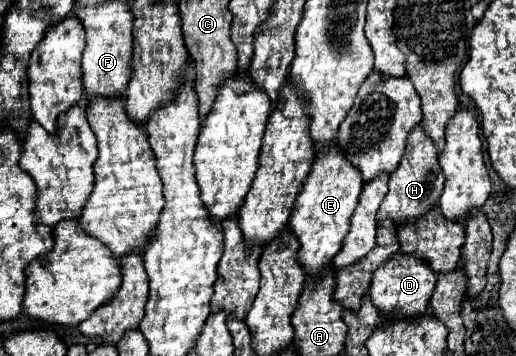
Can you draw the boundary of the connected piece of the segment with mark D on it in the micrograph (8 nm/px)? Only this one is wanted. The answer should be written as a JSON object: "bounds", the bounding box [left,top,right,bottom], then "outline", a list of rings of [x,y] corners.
{"bounds":[369,255,437,317],"outline":[[[391,255],[383,267],[377,267],[373,279],[371,279],[371,289],[369,297],[375,307],[381,309],[381,315],[389,317],[411,317],[411,315],[423,315],[427,311],[431,293],[435,289],[437,275],[429,267],[423,267],[419,259],[411,259],[411,255]]]}

